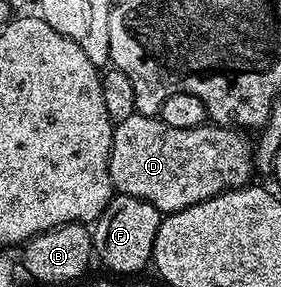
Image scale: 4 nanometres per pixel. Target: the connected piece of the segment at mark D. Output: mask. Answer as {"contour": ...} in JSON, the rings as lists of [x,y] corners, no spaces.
{"contour":[[[136,112],[129,120],[114,123],[111,132],[109,176],[118,193],[149,200],[166,216],[209,200],[227,190],[238,190],[248,185],[253,175],[253,142],[242,129],[222,124],[204,124],[197,128],[169,128],[158,116]]]}

